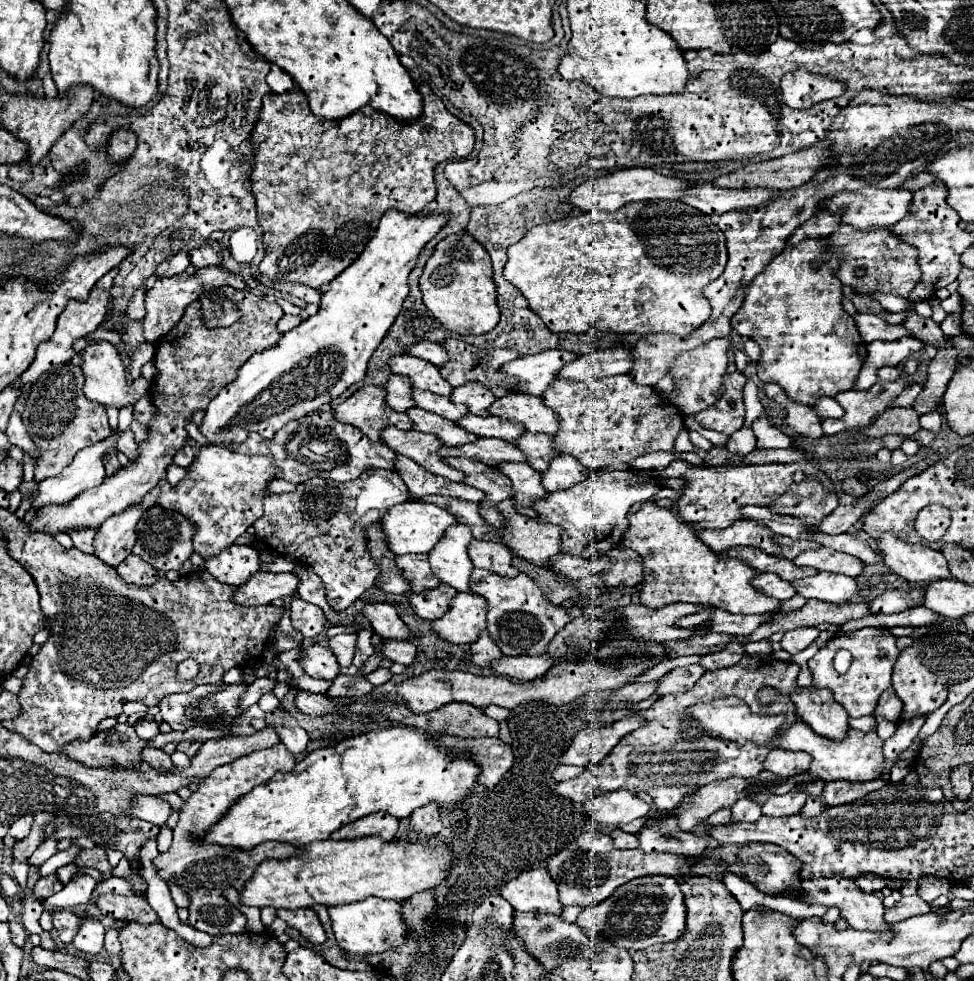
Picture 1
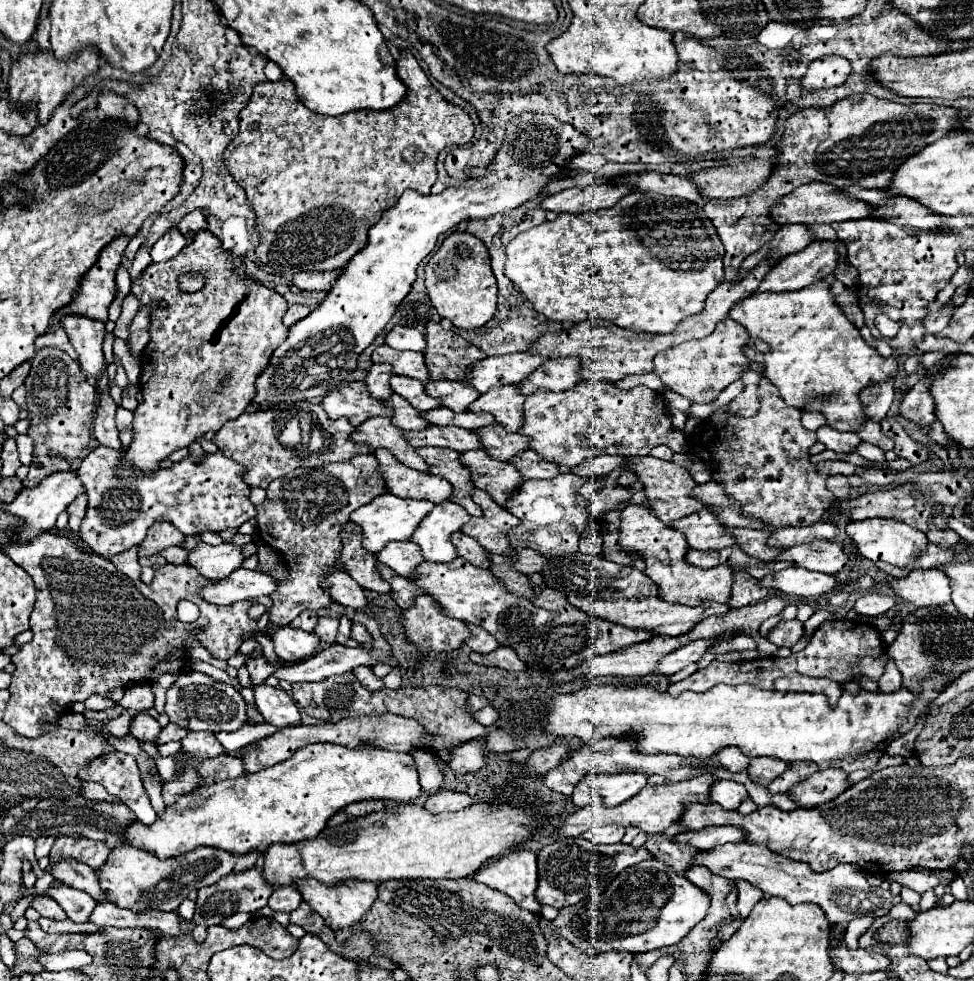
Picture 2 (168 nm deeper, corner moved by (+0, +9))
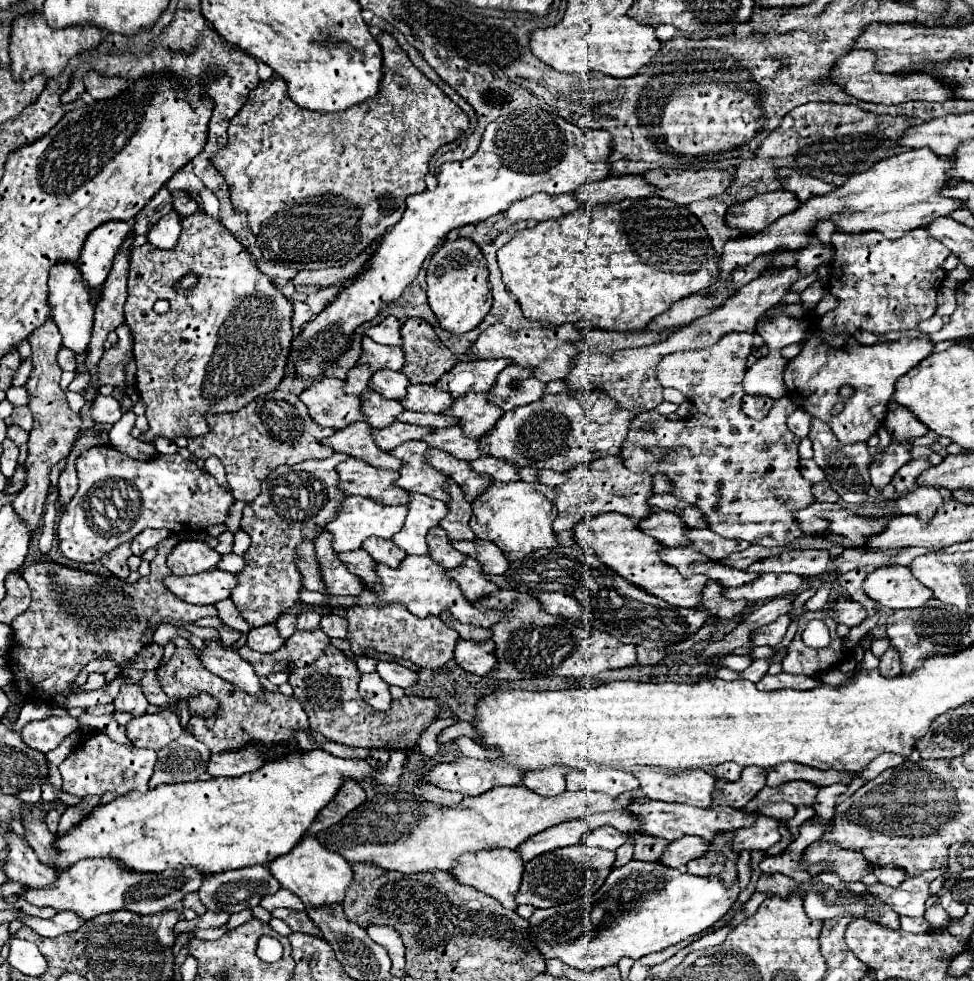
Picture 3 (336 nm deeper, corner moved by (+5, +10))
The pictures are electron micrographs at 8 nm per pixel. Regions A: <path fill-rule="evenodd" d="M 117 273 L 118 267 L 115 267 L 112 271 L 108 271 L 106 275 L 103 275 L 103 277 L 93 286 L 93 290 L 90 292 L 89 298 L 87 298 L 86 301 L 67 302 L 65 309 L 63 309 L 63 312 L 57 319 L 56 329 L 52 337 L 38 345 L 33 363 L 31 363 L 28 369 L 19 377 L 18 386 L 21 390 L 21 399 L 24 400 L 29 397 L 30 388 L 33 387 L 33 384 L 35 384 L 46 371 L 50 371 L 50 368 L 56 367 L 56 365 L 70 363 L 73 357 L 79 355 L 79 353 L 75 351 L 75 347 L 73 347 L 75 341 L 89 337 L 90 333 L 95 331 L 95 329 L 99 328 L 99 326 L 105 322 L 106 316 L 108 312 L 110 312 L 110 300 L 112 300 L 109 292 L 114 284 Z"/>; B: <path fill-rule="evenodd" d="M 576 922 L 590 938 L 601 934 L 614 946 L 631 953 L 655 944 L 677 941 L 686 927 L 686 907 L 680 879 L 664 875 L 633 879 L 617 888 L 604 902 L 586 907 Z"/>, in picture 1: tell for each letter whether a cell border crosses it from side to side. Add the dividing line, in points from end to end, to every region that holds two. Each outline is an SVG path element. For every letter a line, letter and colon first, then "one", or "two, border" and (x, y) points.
A: one
B: one

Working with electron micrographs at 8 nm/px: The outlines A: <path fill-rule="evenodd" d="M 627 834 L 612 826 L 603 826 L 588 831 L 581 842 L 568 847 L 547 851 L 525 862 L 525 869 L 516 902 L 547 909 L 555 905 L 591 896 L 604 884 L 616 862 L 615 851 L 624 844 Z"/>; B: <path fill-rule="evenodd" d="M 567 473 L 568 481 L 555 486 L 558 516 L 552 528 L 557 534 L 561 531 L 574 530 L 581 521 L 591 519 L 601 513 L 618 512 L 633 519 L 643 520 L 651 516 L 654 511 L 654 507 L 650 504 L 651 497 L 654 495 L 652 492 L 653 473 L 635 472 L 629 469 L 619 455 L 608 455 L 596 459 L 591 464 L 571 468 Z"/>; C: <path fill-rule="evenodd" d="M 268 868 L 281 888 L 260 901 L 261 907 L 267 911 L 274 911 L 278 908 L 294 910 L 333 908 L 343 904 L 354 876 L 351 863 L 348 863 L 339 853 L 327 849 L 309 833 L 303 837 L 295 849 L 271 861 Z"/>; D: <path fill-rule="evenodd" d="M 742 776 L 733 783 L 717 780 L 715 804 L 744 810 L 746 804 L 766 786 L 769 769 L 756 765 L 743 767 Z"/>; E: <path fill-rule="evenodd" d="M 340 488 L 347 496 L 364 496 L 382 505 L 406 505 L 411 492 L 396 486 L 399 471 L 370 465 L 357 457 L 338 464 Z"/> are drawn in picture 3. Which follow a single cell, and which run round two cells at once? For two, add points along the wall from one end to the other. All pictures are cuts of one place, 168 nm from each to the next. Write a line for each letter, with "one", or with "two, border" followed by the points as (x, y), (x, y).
A: two, border (580, 842), (589, 846), (606, 848), (614, 852)
B: one
C: two, border (281, 888), (290, 890), (305, 907)
D: one
E: one

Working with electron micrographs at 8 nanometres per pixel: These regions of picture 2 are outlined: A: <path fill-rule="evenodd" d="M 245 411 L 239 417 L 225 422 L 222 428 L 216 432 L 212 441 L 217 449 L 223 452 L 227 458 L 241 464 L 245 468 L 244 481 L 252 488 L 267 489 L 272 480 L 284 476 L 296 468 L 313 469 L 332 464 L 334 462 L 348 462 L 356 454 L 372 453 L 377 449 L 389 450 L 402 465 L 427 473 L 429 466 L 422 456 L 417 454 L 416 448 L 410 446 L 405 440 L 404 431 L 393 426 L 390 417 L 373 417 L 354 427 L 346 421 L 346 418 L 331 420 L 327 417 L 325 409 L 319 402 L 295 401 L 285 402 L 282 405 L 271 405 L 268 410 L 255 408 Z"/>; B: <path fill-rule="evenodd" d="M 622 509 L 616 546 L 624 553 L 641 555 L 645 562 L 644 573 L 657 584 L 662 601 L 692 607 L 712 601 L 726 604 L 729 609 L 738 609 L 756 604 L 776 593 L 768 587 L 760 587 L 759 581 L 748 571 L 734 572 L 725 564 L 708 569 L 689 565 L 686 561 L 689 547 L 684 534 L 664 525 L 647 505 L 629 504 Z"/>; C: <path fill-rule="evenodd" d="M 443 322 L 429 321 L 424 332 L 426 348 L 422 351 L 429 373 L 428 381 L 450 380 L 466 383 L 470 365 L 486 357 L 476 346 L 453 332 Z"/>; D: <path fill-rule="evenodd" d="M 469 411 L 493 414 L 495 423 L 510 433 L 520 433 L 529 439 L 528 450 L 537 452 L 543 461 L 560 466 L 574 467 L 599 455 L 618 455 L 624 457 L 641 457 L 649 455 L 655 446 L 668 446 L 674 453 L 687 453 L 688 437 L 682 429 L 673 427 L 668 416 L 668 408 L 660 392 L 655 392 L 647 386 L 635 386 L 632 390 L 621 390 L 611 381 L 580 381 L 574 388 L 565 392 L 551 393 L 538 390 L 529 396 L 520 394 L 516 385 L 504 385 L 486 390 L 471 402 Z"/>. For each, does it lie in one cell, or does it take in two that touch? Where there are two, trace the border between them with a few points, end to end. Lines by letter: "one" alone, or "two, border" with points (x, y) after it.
A: two, border (355, 427), (349, 437), (356, 443), (362, 443), (372, 450)
B: two, border (734, 572), (732, 574), (730, 595), (726, 603)
C: one
D: two, border (526, 396), (521, 410), (519, 432)

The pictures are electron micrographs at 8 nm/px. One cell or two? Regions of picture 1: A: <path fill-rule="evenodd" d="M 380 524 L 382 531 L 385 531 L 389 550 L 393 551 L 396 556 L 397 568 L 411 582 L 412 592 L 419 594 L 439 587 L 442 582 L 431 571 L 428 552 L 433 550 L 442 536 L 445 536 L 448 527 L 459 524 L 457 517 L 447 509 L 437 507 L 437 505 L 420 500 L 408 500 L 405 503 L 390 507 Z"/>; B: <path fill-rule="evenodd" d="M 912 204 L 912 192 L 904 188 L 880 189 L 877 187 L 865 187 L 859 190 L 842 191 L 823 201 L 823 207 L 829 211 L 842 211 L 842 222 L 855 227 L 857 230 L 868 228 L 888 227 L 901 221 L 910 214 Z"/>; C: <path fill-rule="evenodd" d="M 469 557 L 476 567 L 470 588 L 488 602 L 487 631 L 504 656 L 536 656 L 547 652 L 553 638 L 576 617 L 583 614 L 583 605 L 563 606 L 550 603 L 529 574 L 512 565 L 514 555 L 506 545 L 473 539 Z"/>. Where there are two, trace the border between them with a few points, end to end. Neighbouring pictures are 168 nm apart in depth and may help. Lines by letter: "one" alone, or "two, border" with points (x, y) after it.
A: two, border (427, 554), (404, 553), (396, 556)
B: one
C: two, border (476, 568), (483, 568), (497, 574), (512, 577), (519, 572)

